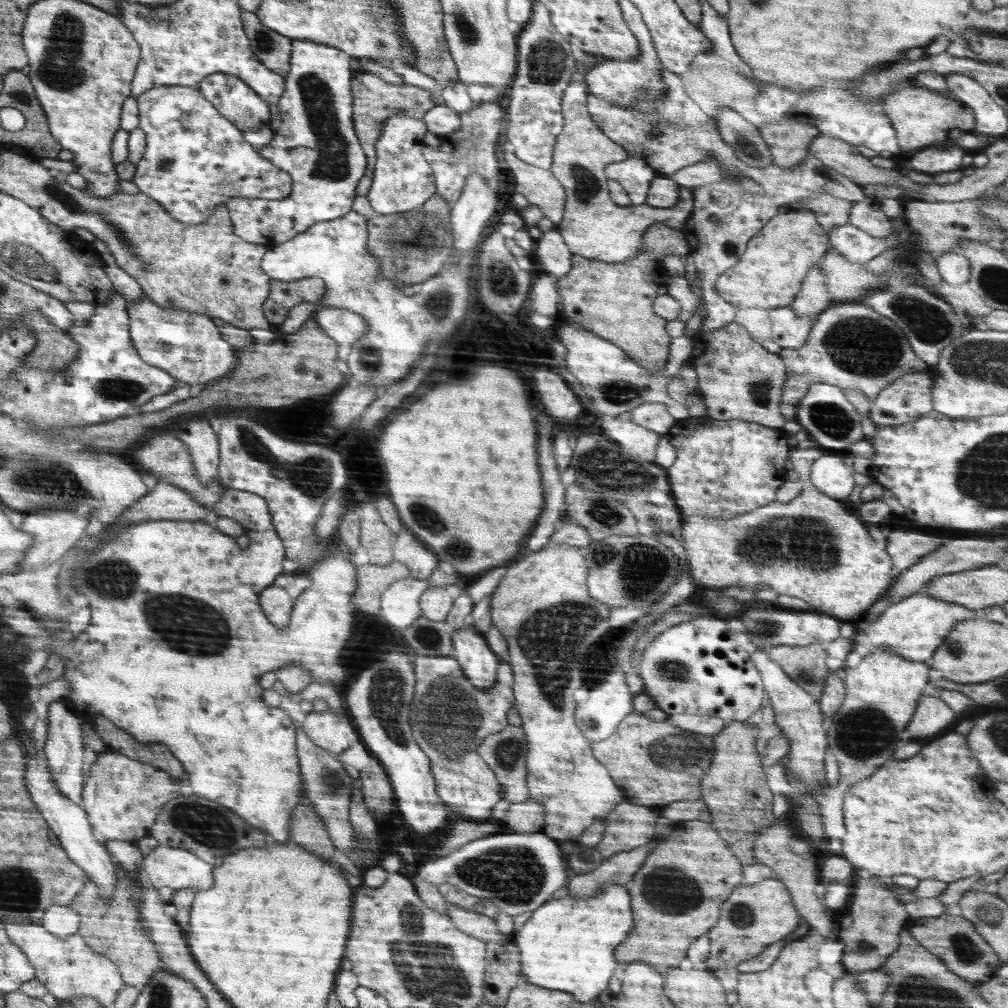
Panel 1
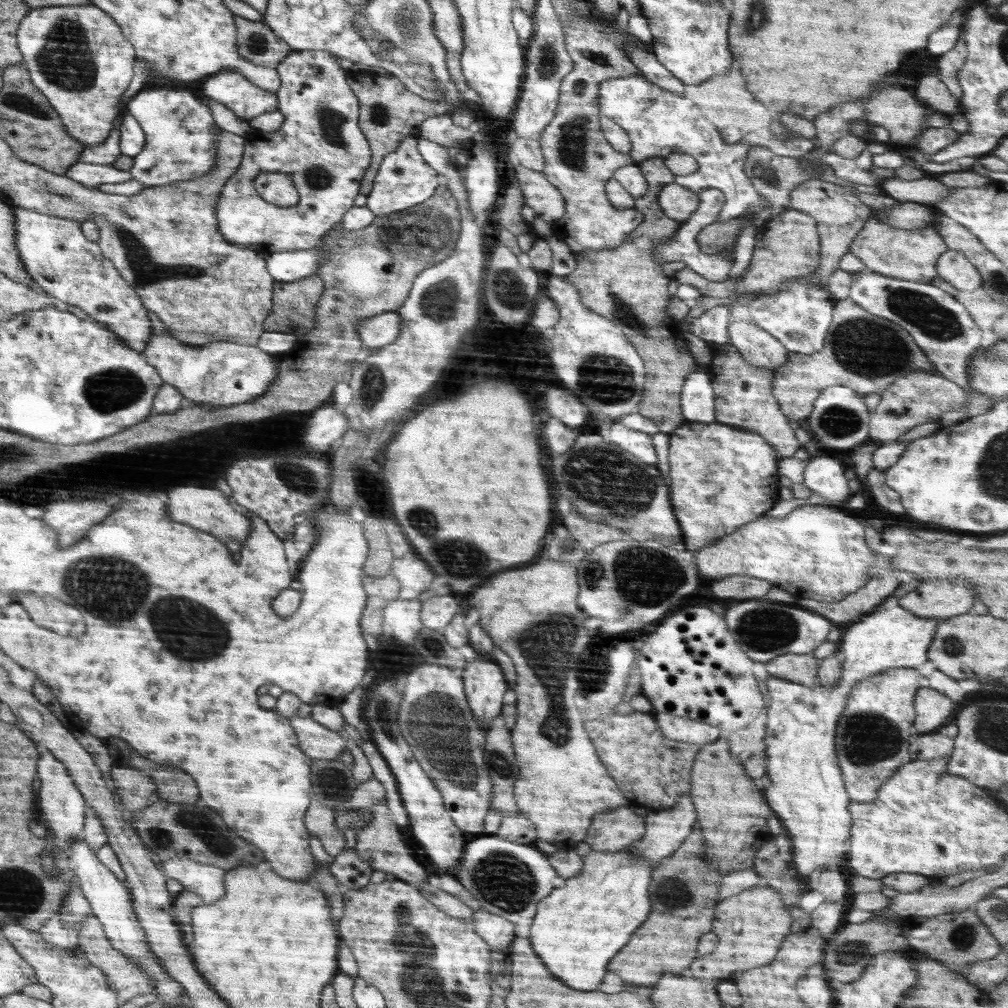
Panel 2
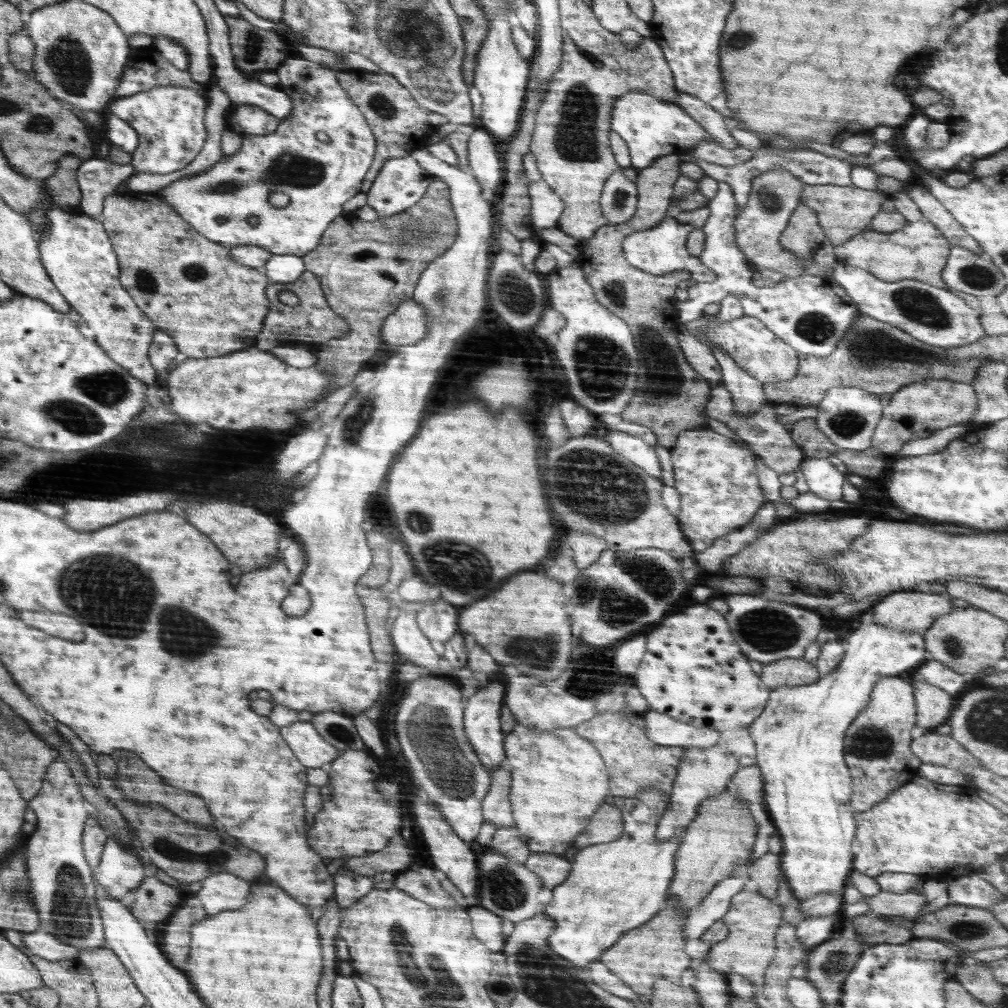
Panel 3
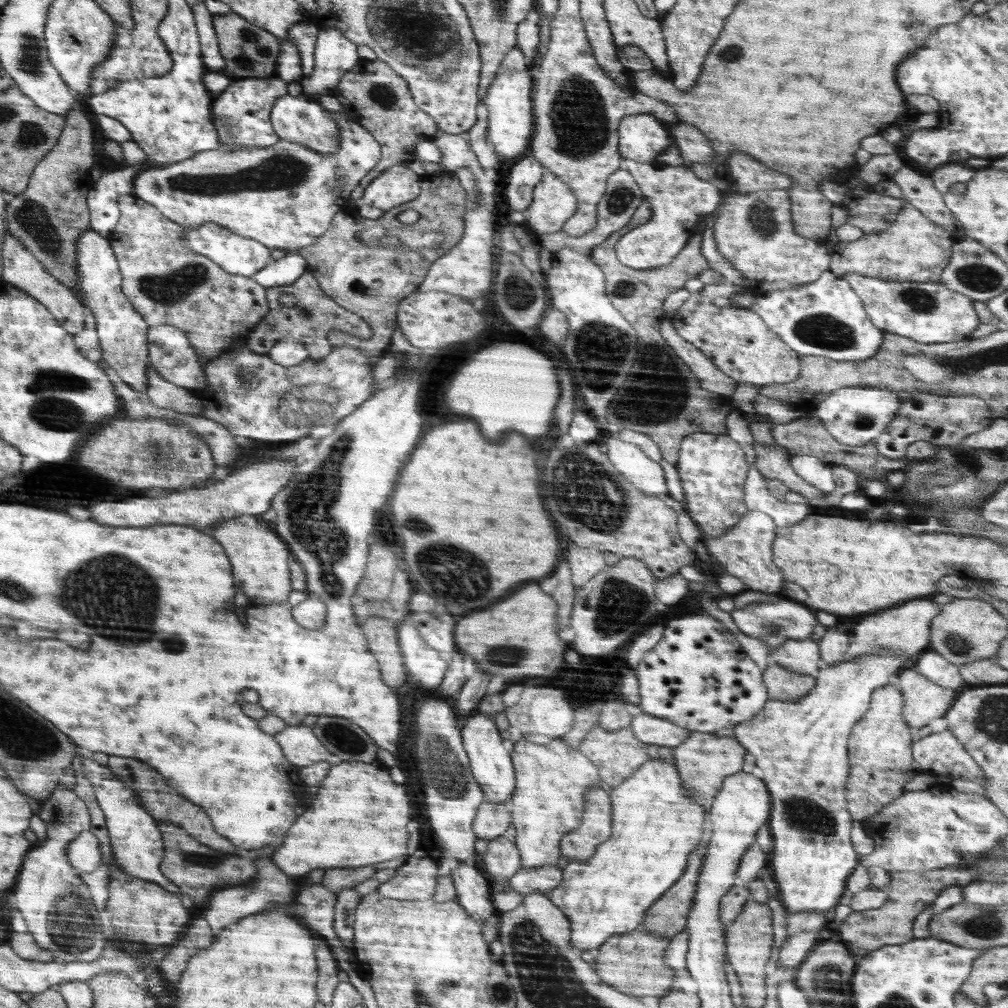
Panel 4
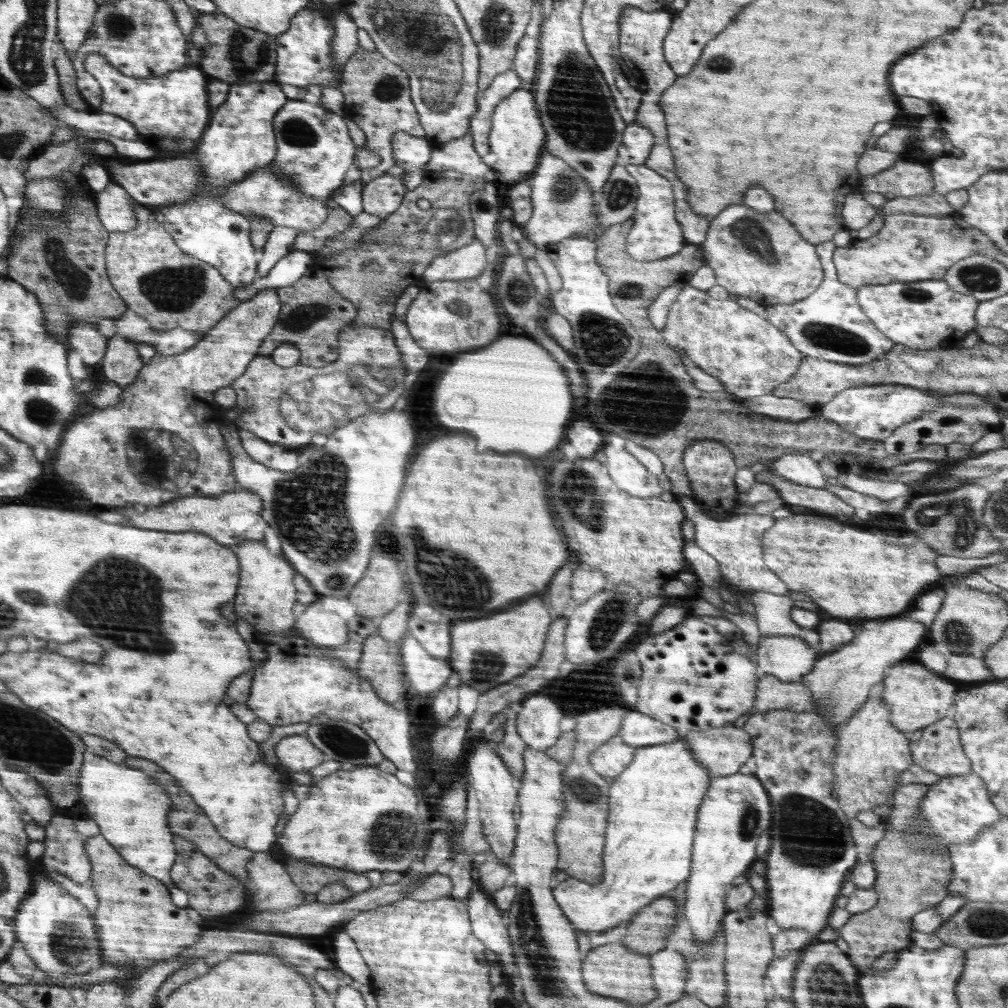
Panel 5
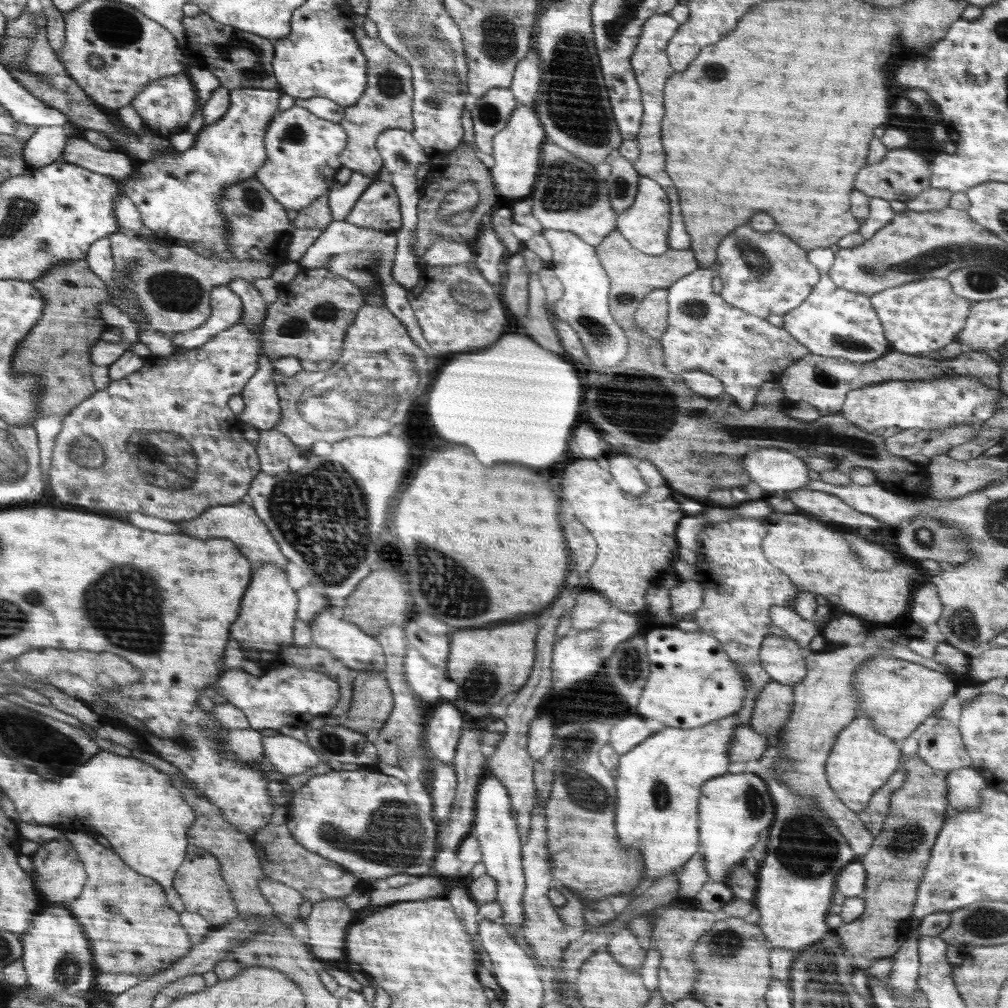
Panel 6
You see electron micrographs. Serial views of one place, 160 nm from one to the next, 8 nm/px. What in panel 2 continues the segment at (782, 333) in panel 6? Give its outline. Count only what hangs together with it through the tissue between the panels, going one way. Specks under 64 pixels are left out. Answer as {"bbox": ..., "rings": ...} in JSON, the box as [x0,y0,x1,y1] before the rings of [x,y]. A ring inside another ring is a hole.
{"bbox":[730,323,790,372],"rings":[[[732,323],[730,344],[749,365],[764,367],[774,372],[790,359],[790,353],[786,348],[756,324]]]}

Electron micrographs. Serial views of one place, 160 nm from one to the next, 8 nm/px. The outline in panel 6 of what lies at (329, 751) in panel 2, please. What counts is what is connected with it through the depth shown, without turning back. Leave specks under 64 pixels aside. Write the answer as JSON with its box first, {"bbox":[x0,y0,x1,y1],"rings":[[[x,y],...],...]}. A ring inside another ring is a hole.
{"bbox":[263,733,319,778],"rings":[[[278,733],[263,737],[265,756],[268,757],[277,773],[285,778],[301,775],[319,764],[319,758],[309,745],[296,738]]]}

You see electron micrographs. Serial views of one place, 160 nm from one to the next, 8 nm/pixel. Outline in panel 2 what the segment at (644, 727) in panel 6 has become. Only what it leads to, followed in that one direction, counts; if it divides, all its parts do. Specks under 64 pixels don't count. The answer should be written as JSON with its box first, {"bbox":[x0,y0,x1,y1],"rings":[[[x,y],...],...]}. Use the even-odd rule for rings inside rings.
{"bbox":[654,713,722,744],"rings":[[[654,713],[655,723],[660,732],[675,741],[697,744],[710,744],[722,736],[717,726],[701,720],[692,720],[686,717],[674,716],[672,713]]]}

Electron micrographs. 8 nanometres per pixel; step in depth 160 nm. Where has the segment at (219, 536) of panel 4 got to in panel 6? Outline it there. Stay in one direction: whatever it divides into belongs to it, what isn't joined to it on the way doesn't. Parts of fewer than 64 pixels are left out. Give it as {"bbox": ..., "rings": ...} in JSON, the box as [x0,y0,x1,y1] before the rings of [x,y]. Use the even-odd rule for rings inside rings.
{"bbox":[234,563,300,655],"rings":[[[262,563],[254,570],[254,584],[246,588],[246,600],[242,600],[242,616],[238,624],[234,624],[234,640],[238,642],[242,654],[252,650],[272,652],[279,655],[281,650],[288,648],[294,640],[294,620],[296,620],[296,606],[300,606],[299,598],[290,584],[286,574],[272,563]]]}

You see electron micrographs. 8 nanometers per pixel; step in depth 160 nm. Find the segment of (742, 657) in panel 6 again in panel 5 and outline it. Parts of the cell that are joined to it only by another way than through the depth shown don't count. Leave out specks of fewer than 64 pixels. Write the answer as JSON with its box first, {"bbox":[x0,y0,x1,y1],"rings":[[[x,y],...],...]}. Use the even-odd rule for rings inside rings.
{"bbox":[671,493,788,596],"rings":[[[682,493],[676,494],[676,498],[672,496],[671,499],[678,500],[678,502],[682,504],[682,508],[684,508],[684,516],[694,522],[694,542],[696,542],[702,550],[708,552],[710,556],[714,556],[714,558],[718,560],[720,572],[722,572],[721,576],[728,582],[728,586],[732,586],[732,588],[736,588],[736,590],[744,590],[744,592],[746,592],[744,595],[748,596],[750,596],[750,592],[754,593],[756,591],[786,594],[786,590],[788,590],[786,584],[780,582],[780,578],[778,578],[772,570],[768,570],[766,564],[764,564],[764,560],[762,560],[762,542],[760,542],[760,540],[762,540],[764,532],[774,524],[774,518],[772,518],[771,514],[759,515],[746,513],[744,516],[734,516],[734,518],[728,518],[728,520],[718,522],[718,520],[712,520],[707,513],[702,514],[702,512],[698,510],[698,506],[692,502],[693,499],[688,496],[682,496]]]}

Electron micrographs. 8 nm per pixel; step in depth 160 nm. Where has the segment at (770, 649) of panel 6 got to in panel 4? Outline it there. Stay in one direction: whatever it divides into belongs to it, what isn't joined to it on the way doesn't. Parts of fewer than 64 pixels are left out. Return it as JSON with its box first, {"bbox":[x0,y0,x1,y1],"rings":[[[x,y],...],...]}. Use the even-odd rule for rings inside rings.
{"bbox":[770,637,823,674],"rings":[[[810,637],[802,640],[789,639],[778,648],[770,650],[774,665],[788,668],[798,674],[812,674],[823,667],[821,654],[816,641]]]}

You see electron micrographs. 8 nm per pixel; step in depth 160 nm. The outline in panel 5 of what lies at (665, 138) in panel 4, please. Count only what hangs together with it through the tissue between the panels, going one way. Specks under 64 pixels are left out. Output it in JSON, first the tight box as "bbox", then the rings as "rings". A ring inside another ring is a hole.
{"bbox":[618,123,654,165],"rings":[[[630,123],[623,130],[622,144],[618,147],[621,164],[642,165],[654,144],[654,133],[642,125]]]}

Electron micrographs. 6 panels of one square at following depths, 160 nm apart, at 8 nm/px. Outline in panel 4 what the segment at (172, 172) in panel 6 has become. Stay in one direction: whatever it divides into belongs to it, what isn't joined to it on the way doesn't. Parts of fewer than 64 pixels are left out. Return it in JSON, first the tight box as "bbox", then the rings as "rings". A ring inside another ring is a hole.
{"bbox":[183,77,288,278],"rings":[[[280,77],[234,80],[216,97],[213,117],[219,134],[219,147],[251,149],[275,145],[280,138],[272,123],[272,110],[277,100],[288,93],[287,83]],[[207,222],[198,228],[183,228],[183,243],[194,252],[210,257],[210,260],[221,265],[226,272],[234,273],[236,276],[251,278],[274,261],[271,257],[271,249],[266,245],[240,236],[214,222]]]}

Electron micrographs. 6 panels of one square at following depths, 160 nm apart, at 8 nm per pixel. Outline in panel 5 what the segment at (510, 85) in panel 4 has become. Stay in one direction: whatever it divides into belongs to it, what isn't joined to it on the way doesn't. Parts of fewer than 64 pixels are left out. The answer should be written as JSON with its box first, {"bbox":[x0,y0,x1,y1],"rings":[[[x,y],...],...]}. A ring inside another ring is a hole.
{"bbox":[474,88,545,182],"rings":[[[518,88],[503,98],[495,107],[491,118],[489,145],[491,152],[497,156],[493,166],[486,165],[478,153],[474,153],[474,160],[478,162],[476,177],[497,178],[502,182],[513,182],[530,177],[538,164],[540,155],[544,151],[545,130],[535,105],[533,91]]]}

